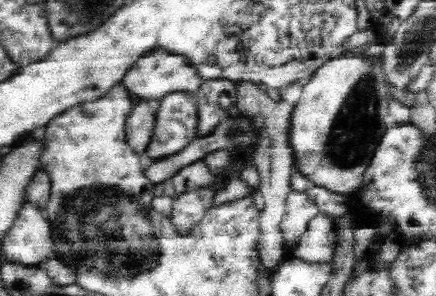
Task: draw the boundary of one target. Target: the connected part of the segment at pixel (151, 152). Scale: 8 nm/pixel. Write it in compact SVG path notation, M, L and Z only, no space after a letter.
M172 91L159 99L153 136L146 154L152 159L178 153L199 135L197 101L189 91Z

